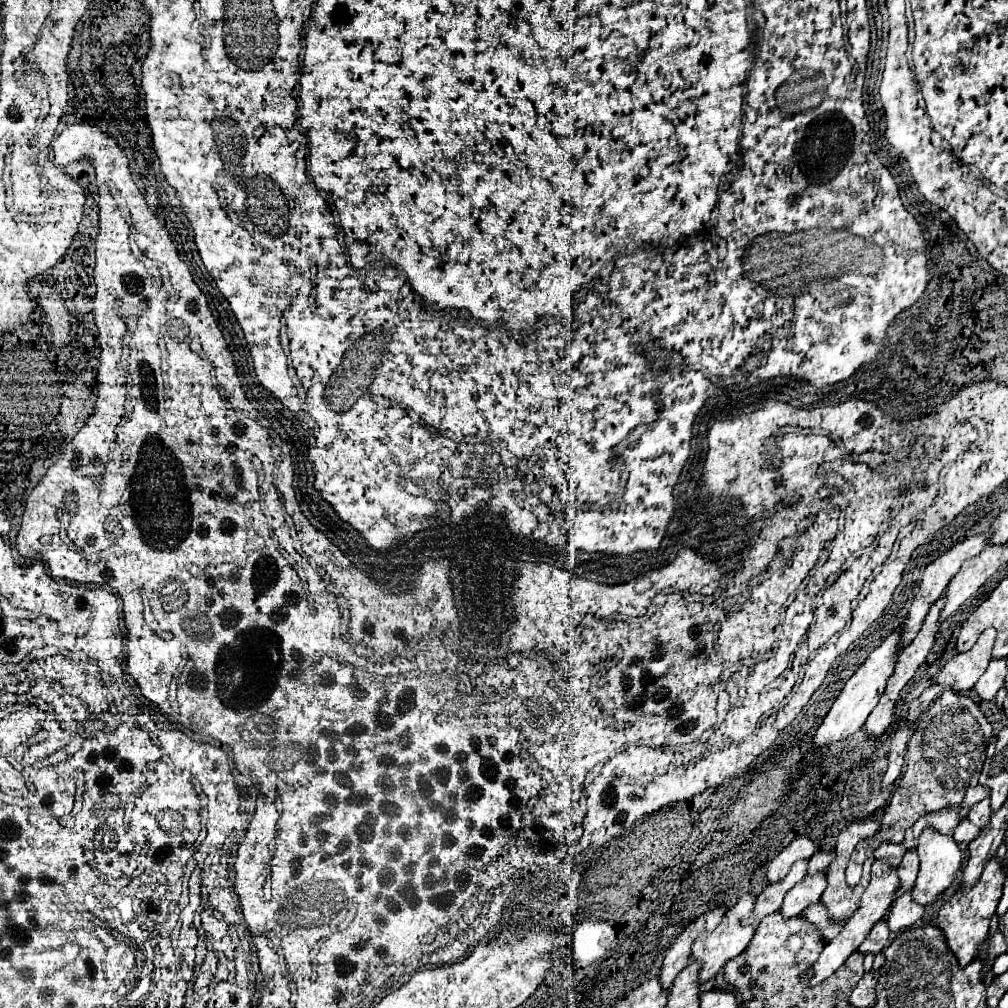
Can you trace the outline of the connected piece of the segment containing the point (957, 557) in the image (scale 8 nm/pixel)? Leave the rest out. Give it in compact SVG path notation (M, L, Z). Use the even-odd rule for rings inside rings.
M991 533L975 535L975 537L967 539L967 541L963 541L961 545L957 545L957 547L949 549L947 553L943 553L939 559L935 559L935 565L927 565L927 569L925 569L925 573L923 573L921 589L919 589L919 593L915 595L915 599L913 599L911 607L909 607L909 613L907 613L905 621L903 621L903 645L907 645L907 643L917 635L917 631L921 629L921 625L923 625L923 621L925 621L925 617L927 617L927 613L929 613L931 605L933 605L933 603L943 595L943 591L947 589L947 585L951 583L951 579L959 573L959 569L961 569L963 561L965 561L965 559L969 559L969 557L973 557L973 555L979 555L979 553L989 545L989 539L991 539Z

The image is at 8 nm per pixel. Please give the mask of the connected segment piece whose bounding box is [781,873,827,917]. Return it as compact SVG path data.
M815 873L815 875L807 875L801 883L797 883L783 901L781 913L783 917L795 917L799 915L807 905L817 903L821 899L821 893L827 887L827 877L825 873Z

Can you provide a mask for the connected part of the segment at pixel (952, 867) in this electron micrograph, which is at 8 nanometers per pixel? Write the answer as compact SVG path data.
M931 825L923 829L923 833L919 835L919 847L917 847L917 855L921 859L921 867L919 867L919 875L913 887L913 899L919 905L931 905L935 903L955 881L957 873L961 871L963 865L963 853L957 845L957 841L953 839L953 835L941 835L937 829L933 829Z

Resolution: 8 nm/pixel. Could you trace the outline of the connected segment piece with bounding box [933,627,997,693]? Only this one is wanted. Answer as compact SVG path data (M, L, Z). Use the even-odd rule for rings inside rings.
M993 627L985 629L975 643L973 649L955 655L947 665L939 671L939 675L933 679L933 685L939 689L955 689L959 693L973 689L973 685L979 681L979 677L985 673L991 657L991 649L995 643L997 631Z

